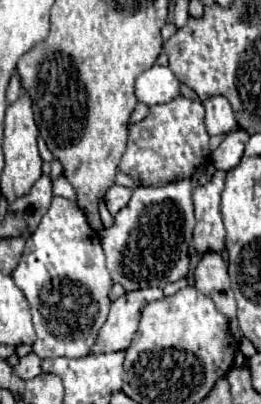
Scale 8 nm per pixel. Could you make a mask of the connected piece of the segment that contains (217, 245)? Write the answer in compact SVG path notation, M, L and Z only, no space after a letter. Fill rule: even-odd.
M215 171L211 181L207 185L201 185L193 189L193 203L195 203L195 235L191 253L221 253L225 247L225 229L221 221L221 191L225 187L225 173Z

